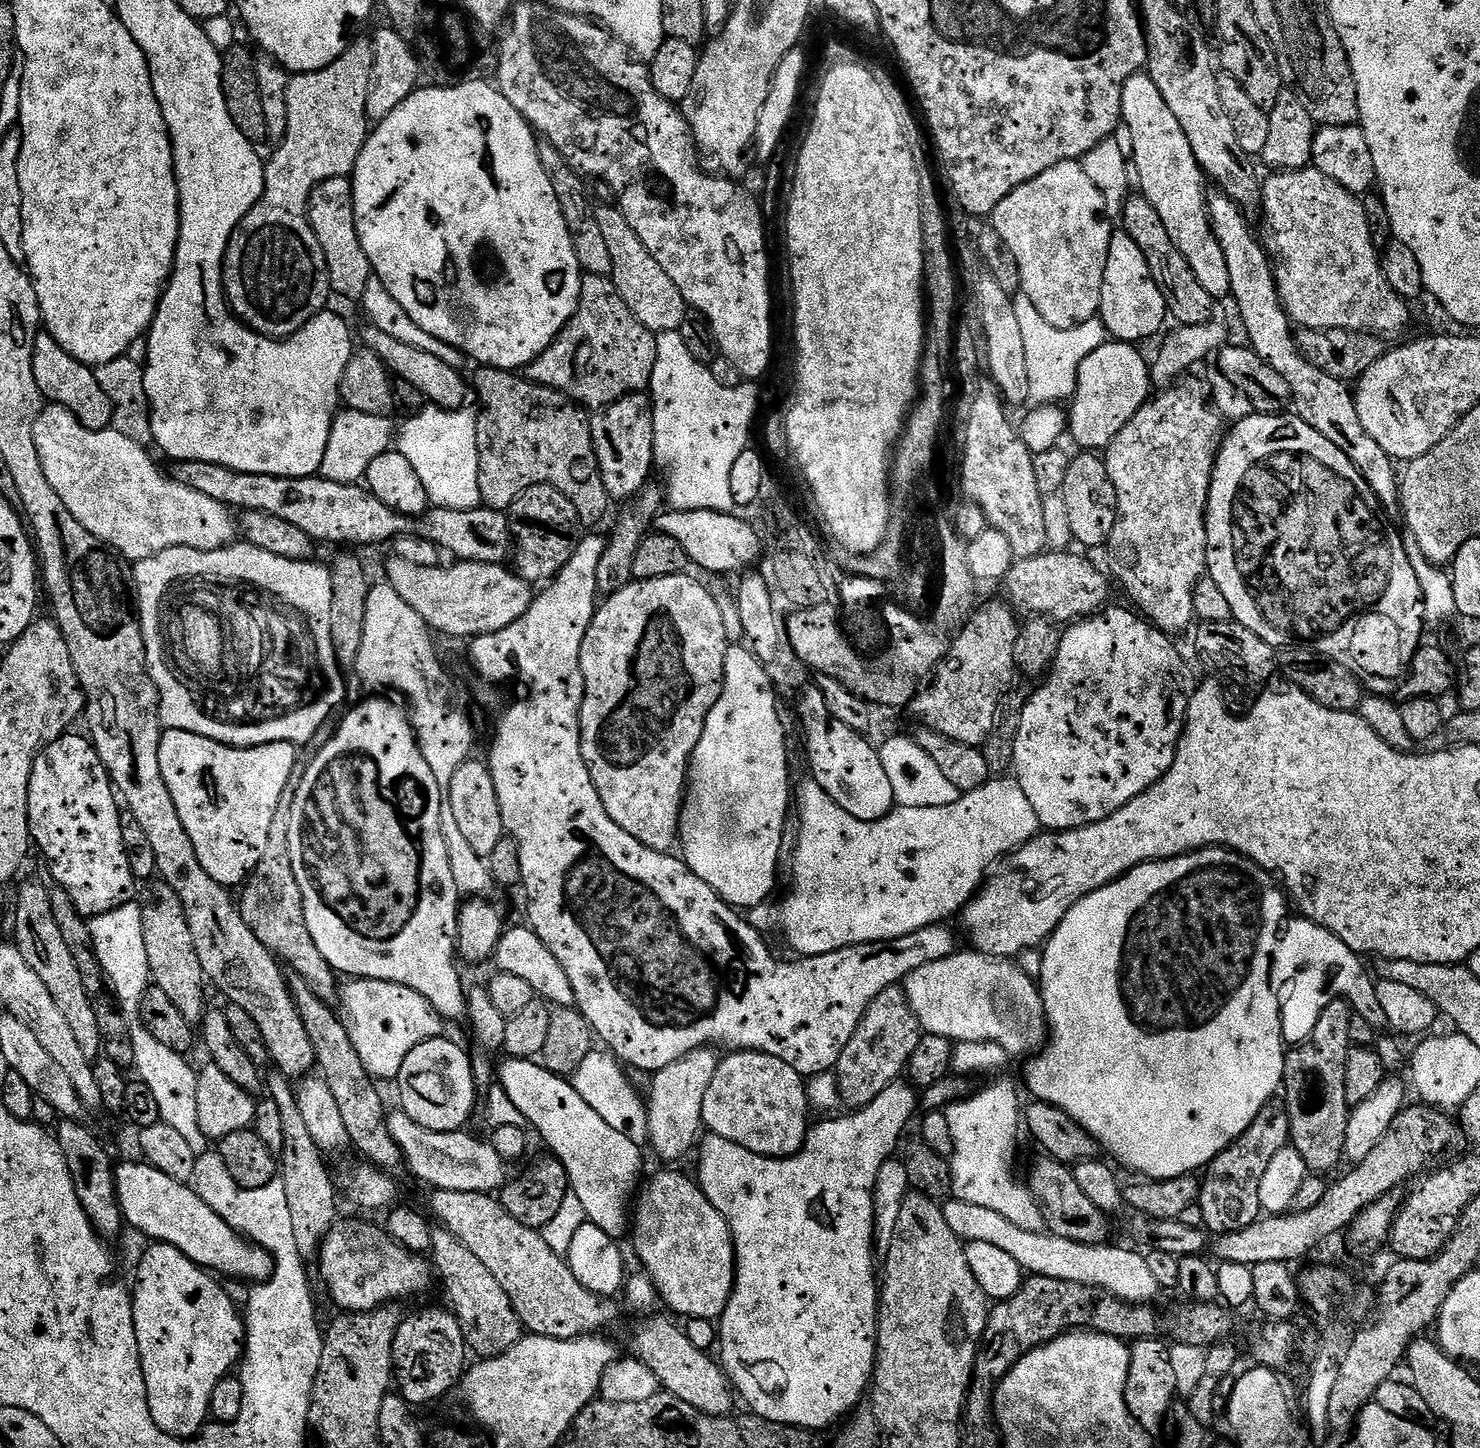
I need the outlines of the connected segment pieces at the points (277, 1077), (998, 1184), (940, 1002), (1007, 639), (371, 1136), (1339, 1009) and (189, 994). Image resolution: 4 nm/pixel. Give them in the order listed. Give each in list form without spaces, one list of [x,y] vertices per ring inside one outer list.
[[[272,1070],[272,1073],[267,1073],[266,1076],[266,1092],[269,1097],[272,1098],[274,1102],[278,1104],[279,1113],[282,1114],[283,1123],[283,1145],[282,1152],[278,1156],[278,1176],[279,1179],[284,1181],[286,1186],[286,1202],[290,1205],[290,1218],[292,1219],[292,1229],[294,1229],[294,1239],[296,1239],[296,1244],[298,1245],[298,1254],[302,1254],[302,1258],[306,1262],[312,1262],[317,1259],[318,1253],[320,1251],[320,1244],[326,1238],[326,1234],[331,1230],[332,1225],[337,1223],[338,1215],[336,1216],[336,1188],[338,1192],[338,1184],[332,1181],[332,1172],[328,1169],[328,1164],[326,1161],[325,1153],[320,1151],[318,1142],[314,1142],[314,1137],[310,1135],[310,1130],[306,1127],[306,1122],[302,1118],[302,1110],[298,1110],[298,1100],[296,1098],[296,1089],[294,1087],[293,1081],[289,1077],[283,1076],[280,1071]]]
[[[1000,1080],[973,1096],[957,1099],[949,1103],[947,1109],[950,1122],[950,1135],[954,1138],[954,1154],[950,1158],[952,1165],[952,1196],[962,1202],[974,1202],[974,1206],[986,1206],[986,1210],[995,1210],[1002,1214],[1006,1222],[1022,1226],[1030,1232],[1045,1231],[1042,1210],[1036,1205],[1027,1183],[1016,1181],[1016,1139],[1022,1136],[1022,1103],[1016,1088],[1008,1080]]]
[[[958,950],[950,958],[942,958],[942,962],[918,966],[914,974],[910,974],[902,981],[908,1005],[914,1010],[921,1029],[927,1035],[941,1036],[962,1044],[966,1042],[997,1044],[1012,1058],[1039,1053],[1050,1033],[1048,1015],[1044,1013],[1044,1003],[1040,997],[1037,981],[1033,977],[1031,980],[1011,959],[985,956],[983,952],[975,950],[967,951]]]
[[[992,600],[982,606],[980,604],[967,617],[966,623],[955,633],[956,641],[953,644],[951,641],[946,659],[936,665],[930,683],[910,705],[910,712],[920,719],[919,723],[923,727],[933,728],[938,734],[954,742],[962,742],[966,746],[975,748],[983,746],[988,737],[997,731],[996,715],[1000,712],[1000,699],[1003,698],[1004,691],[1012,680],[1012,674],[1017,671],[1014,648],[1022,624],[1021,621],[1016,621],[1018,616],[1011,603],[1001,600]]]
[[[288,976],[288,989],[294,998],[294,1006],[298,1006],[298,1018],[302,1018],[302,1026],[306,1026],[306,1034],[314,1045],[319,1075],[323,1076],[326,1086],[330,1086],[330,1094],[334,1094],[338,1101],[349,1145],[353,1149],[356,1147],[365,1161],[381,1171],[396,1174],[399,1168],[405,1167],[404,1155],[388,1129],[388,1116],[384,1112],[384,1100],[376,1089],[377,1081],[368,1073],[366,1066],[362,1066],[362,1058],[358,1058],[358,1050],[354,1050],[354,1042],[350,1042],[347,1024],[338,1015],[337,1009],[329,1001],[318,998],[318,994],[314,994],[300,976]]]
[[[1332,1000],[1325,1003],[1314,1030],[1308,1037],[1295,1045],[1284,1058],[1284,1083],[1282,1085],[1282,1103],[1290,1114],[1291,1147],[1302,1154],[1305,1169],[1312,1174],[1332,1172],[1345,1159],[1346,1126],[1350,1115],[1350,1105],[1346,1102],[1346,1058],[1353,1044],[1349,1037],[1350,1018],[1353,1011],[1345,1000]]]
[[[156,882],[152,886],[148,897],[142,900],[142,938],[146,942],[151,983],[170,997],[170,1002],[178,1006],[178,1011],[182,1013],[182,1018],[186,1018],[186,1022],[196,1026],[204,1019],[206,1011],[206,1003],[204,1004],[206,977],[202,970],[202,962],[198,962],[198,950],[194,950],[190,922],[186,922],[186,910],[170,885]]]

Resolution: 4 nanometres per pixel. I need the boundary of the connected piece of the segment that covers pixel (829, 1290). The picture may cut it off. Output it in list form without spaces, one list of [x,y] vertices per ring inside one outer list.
[[[903,1079],[895,1080],[874,1102],[865,1108],[855,1109],[852,1116],[836,1116],[824,1118],[821,1124],[813,1123],[808,1129],[804,1147],[793,1156],[763,1156],[754,1154],[734,1142],[721,1136],[705,1135],[699,1141],[700,1176],[698,1183],[706,1198],[726,1218],[732,1231],[732,1241],[736,1251],[736,1281],[728,1299],[726,1310],[718,1321],[718,1353],[722,1367],[735,1391],[749,1404],[751,1411],[770,1422],[789,1424],[791,1428],[809,1430],[808,1428],[828,1428],[839,1416],[847,1417],[857,1407],[856,1402],[869,1391],[872,1372],[876,1368],[876,1317],[880,1311],[880,1293],[878,1291],[878,1260],[874,1255],[874,1182],[878,1178],[878,1170],[893,1155],[892,1152],[901,1143],[900,1135],[908,1128],[918,1112],[918,1092],[911,1083]]]

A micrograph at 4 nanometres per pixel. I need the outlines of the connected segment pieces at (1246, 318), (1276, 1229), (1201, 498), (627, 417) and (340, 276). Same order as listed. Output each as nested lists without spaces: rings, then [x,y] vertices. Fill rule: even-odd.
[[[1219,190],[1209,191],[1206,199],[1210,226],[1214,230],[1214,238],[1218,238],[1218,246],[1222,246],[1222,254],[1226,258],[1226,267],[1230,274],[1230,296],[1231,299],[1236,299],[1240,320],[1244,323],[1245,330],[1248,331],[1247,343],[1258,354],[1258,358],[1262,358],[1262,362],[1274,366],[1274,370],[1278,370],[1278,374],[1282,374],[1282,378],[1286,380],[1286,386],[1290,386],[1294,408],[1300,419],[1305,420],[1310,426],[1314,426],[1314,430],[1318,430],[1326,438],[1330,438],[1330,442],[1334,442],[1334,446],[1338,446],[1338,450],[1342,450],[1342,454],[1346,454],[1346,458],[1350,458],[1350,462],[1354,462],[1354,466],[1358,466],[1362,478],[1366,478],[1370,490],[1374,490],[1374,494],[1385,509],[1392,510],[1392,507],[1395,509],[1400,503],[1400,480],[1398,479],[1397,465],[1392,457],[1386,454],[1386,450],[1382,450],[1382,446],[1378,446],[1378,442],[1374,442],[1374,438],[1370,438],[1370,434],[1366,434],[1366,430],[1362,426],[1362,418],[1358,418],[1356,402],[1349,385],[1345,381],[1335,380],[1330,374],[1318,370],[1318,366],[1311,364],[1300,353],[1300,348],[1296,345],[1294,325],[1289,320],[1288,311],[1284,309],[1284,303],[1280,300],[1276,289],[1273,261],[1270,259],[1265,245],[1261,241],[1260,244],[1256,241],[1256,236],[1252,233],[1252,228],[1246,220],[1248,218],[1244,209],[1236,205],[1225,192]]]
[[[1416,1102],[1413,1108],[1412,1105],[1406,1106],[1396,1115],[1394,1122],[1390,1122],[1390,1130],[1382,1134],[1378,1146],[1374,1146],[1360,1164],[1349,1167],[1349,1172],[1337,1184],[1328,1184],[1318,1206],[1305,1212],[1289,1210],[1283,1214],[1264,1214],[1246,1226],[1246,1230],[1217,1235],[1214,1240],[1216,1260],[1251,1266],[1262,1262],[1291,1265],[1292,1260],[1302,1259],[1335,1232],[1343,1233],[1355,1222],[1359,1212],[1366,1211],[1386,1194],[1397,1191],[1401,1187],[1399,1184],[1406,1183],[1411,1176],[1419,1177],[1431,1160],[1438,1159],[1455,1142],[1456,1136],[1458,1140],[1457,1121],[1448,1116],[1451,1115],[1447,1111],[1420,1102]]]
[[[1173,386],[1143,404],[1102,456],[1116,491],[1116,521],[1106,545],[1107,571],[1124,587],[1135,607],[1165,634],[1184,632],[1194,624],[1194,586],[1205,579],[1208,566],[1208,495],[1216,456],[1226,435],[1220,424],[1224,425],[1222,417],[1204,392]]]
[[[634,392],[597,411],[591,421],[592,441],[602,482],[613,501],[627,502],[653,479],[652,463],[658,460],[658,453],[654,450],[651,399],[644,392]]]
[[[349,177],[330,178],[312,191],[308,203],[308,221],[314,234],[318,234],[318,246],[322,246],[322,254],[326,254],[332,292],[335,295],[345,296],[348,300],[360,302],[366,293],[366,282],[370,282],[374,273],[370,266],[370,258],[366,258],[366,250],[362,250],[362,242],[358,242],[358,230],[354,218],[354,194]]]

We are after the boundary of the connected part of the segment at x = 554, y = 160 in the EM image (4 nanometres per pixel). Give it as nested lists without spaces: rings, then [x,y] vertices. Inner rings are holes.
[[[541,139],[539,146],[542,170],[546,170],[546,174],[550,178],[550,186],[554,186],[554,194],[558,194],[558,206],[562,206],[562,218],[566,218],[566,226],[570,230],[570,238],[574,242],[574,254],[578,254],[581,273],[590,276],[611,277],[610,249],[607,248],[602,229],[598,226],[596,208],[588,201],[588,196],[584,193],[585,181],[579,172],[568,165],[560,151],[549,140]]]

